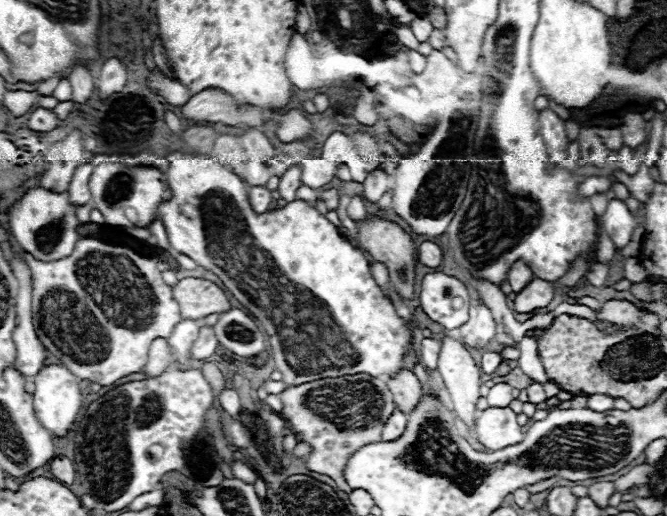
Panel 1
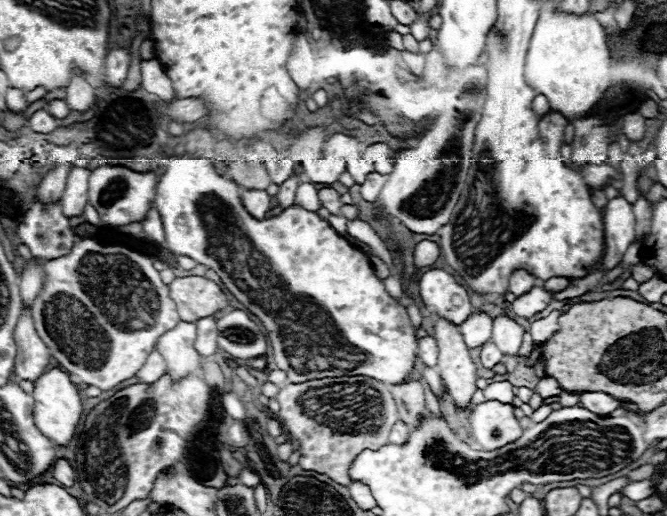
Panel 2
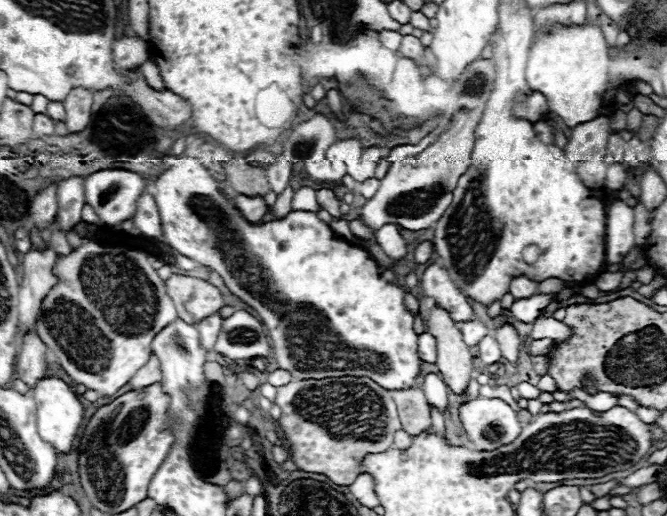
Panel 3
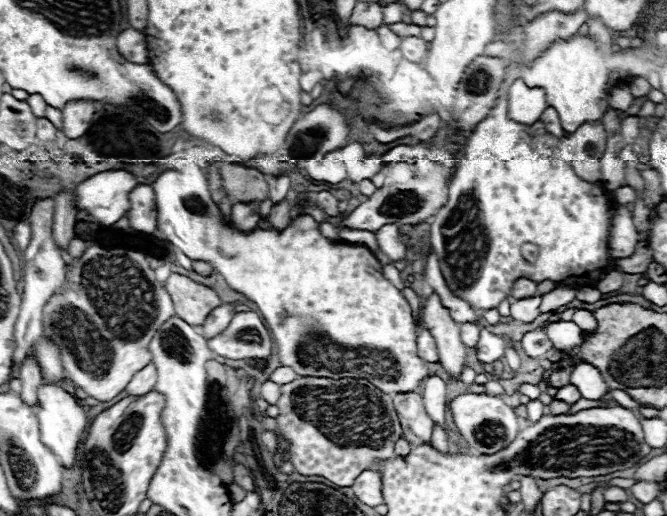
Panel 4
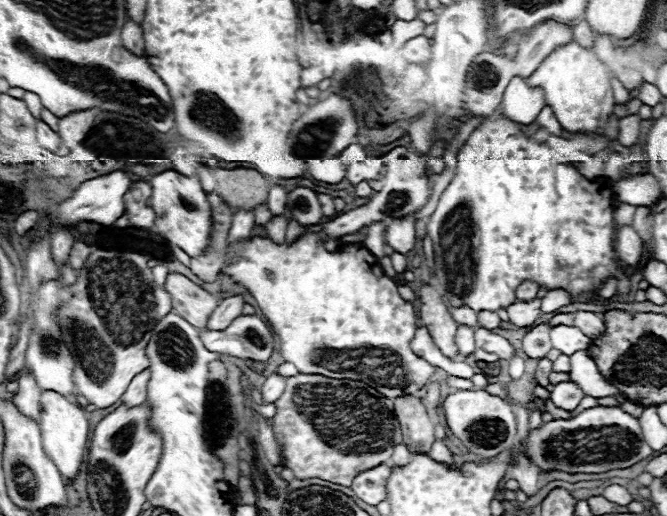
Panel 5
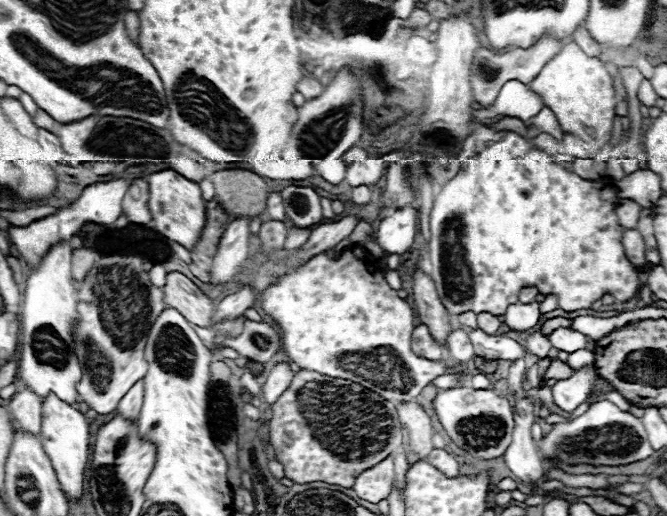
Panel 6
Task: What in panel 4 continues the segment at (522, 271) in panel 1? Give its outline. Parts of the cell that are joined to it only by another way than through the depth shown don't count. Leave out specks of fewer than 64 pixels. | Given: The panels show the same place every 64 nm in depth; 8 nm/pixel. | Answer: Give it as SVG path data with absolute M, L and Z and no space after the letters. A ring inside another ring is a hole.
M528 278L516 280L516 284L512 286L512 296L514 298L530 298L530 296L536 296L536 282L532 282Z

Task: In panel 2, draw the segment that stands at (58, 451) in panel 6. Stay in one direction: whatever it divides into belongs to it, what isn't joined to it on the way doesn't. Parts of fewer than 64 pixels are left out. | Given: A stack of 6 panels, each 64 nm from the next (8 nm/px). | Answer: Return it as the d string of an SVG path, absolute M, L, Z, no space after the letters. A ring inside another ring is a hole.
M52 368L46 370L42 376L38 376L34 380L34 420L36 426L54 442L54 444L62 444L66 446L76 430L76 424L80 420L82 414L82 396L80 390L74 386L74 382L70 380L70 374L64 372L62 368Z

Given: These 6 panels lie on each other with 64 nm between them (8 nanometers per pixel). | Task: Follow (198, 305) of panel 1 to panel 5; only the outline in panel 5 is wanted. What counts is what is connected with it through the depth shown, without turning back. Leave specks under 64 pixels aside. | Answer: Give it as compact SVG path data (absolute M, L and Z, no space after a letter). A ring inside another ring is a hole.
M176 272L166 278L164 290L172 298L172 310L178 316L184 316L184 320L188 320L196 328L204 328L216 304L220 304L220 300L214 294L206 292L204 288Z

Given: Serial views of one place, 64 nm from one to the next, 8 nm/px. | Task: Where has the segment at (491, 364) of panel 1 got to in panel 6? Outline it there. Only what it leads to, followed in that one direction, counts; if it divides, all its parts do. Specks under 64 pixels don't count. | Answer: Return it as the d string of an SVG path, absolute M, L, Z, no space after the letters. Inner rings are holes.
M470 330L470 340L474 346L474 356L484 360L518 360L524 356L524 348L506 336L486 334L484 330Z

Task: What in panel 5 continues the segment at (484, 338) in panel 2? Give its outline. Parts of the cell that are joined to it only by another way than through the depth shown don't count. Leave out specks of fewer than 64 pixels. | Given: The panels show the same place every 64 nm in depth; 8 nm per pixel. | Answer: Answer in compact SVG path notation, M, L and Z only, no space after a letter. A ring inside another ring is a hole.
M458 326L458 332L456 332L456 344L458 344L458 350L460 350L460 356L468 356L470 352L474 352L474 328L468 328L468 326Z

